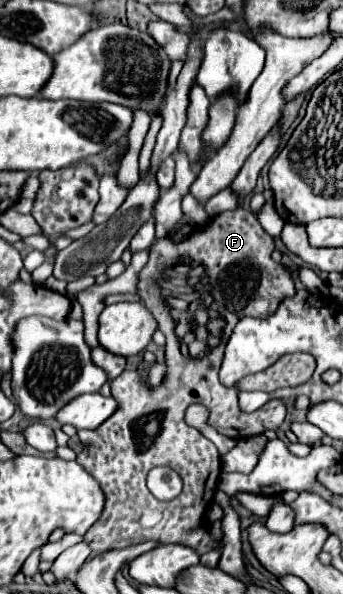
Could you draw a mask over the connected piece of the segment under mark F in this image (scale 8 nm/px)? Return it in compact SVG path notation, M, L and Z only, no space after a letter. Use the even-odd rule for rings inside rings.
M239 208L233 212L223 212L213 216L205 226L195 226L193 232L185 238L175 242L173 238L165 236L153 242L149 250L149 262L139 272L137 294L151 310L155 320L159 322L159 330L165 334L165 364L167 372L163 384L159 388L151 388L143 384L137 370L125 370L111 382L111 396L117 402L117 410L95 430L77 430L77 436L83 444L83 452L77 454L77 462L101 484L107 496L105 510L101 518L95 522L93 528L85 534L91 550L107 552L115 548L127 548L133 544L141 544L147 540L179 542L191 546L197 554L205 554L209 548L221 548L221 542L215 544L207 530L205 508L213 500L217 492L217 478L221 472L219 453L213 453L213 444L197 430L187 426L185 410L199 402L209 410L207 422L219 432L229 438L241 440L245 436L263 434L265 430L277 430L285 420L287 409L281 400L271 400L257 412L241 412L237 404L237 388L227 387L219 382L219 366L223 358L225 344L235 328L235 324L243 316L263 318L273 314L279 306L281 298L287 298L295 292L295 276L293 272L281 264L273 262L271 252L275 248L275 240L261 228L257 216L249 208ZM155 466L169 466L183 478L183 492L173 498L171 502L157 500L145 480L151 468Z

